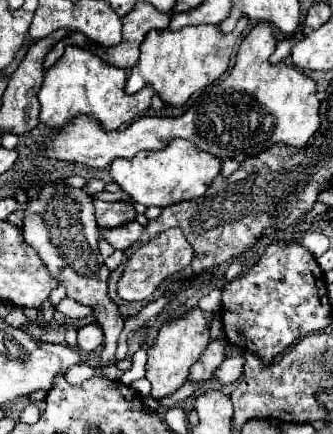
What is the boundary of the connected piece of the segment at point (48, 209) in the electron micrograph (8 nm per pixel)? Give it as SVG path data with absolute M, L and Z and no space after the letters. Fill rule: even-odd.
M64 180L54 184L44 184L40 196L28 204L24 212L22 226L24 240L38 252L50 274L58 278L62 286L66 286L66 296L92 308L94 324L98 324L104 332L102 354L98 358L98 368L114 364L114 352L118 346L118 336L124 328L124 316L118 314L118 306L108 298L108 274L110 270L104 264L104 258L98 250L100 232L94 220L92 198L86 196L80 188L68 188Z

